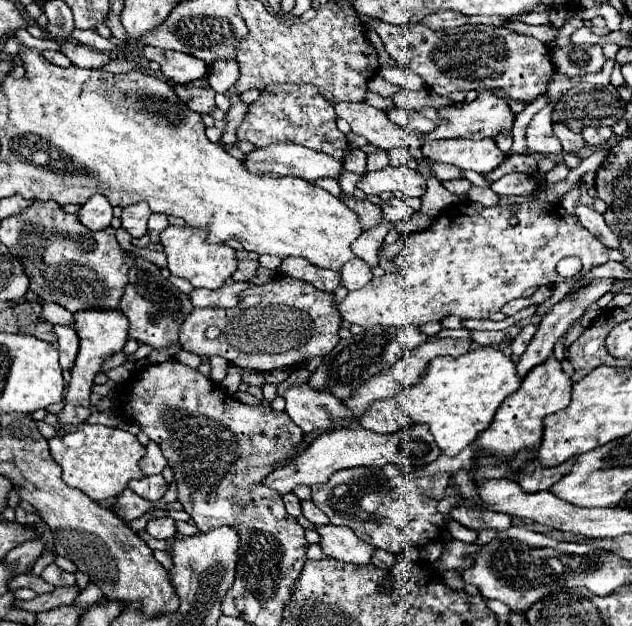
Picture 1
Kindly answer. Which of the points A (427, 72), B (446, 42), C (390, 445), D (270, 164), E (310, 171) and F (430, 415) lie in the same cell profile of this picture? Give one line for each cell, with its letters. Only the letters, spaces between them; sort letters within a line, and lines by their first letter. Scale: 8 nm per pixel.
A B
C
D E
F

